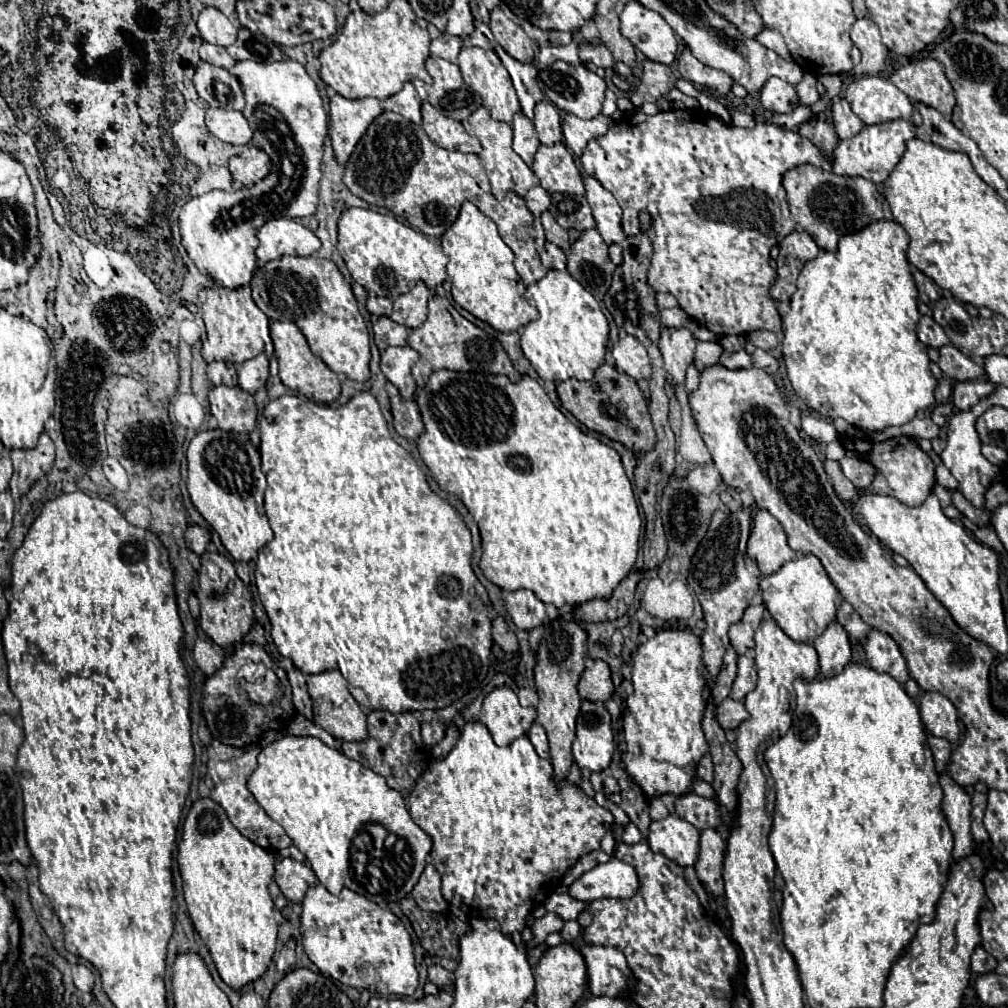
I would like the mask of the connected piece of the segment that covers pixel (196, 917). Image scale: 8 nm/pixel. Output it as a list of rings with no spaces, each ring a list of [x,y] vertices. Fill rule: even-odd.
[[[201,797],[193,803],[193,807],[189,809],[185,817],[177,861],[179,861],[181,877],[183,877],[187,912],[191,915],[191,921],[195,929],[199,931],[201,939],[209,947],[221,979],[233,989],[241,989],[243,985],[259,979],[267,971],[271,957],[275,953],[279,924],[273,915],[281,915],[280,911],[275,909],[269,897],[269,889],[267,889],[269,881],[273,879],[273,869],[275,869],[273,853],[261,849],[259,845],[243,837],[231,825],[231,821],[227,819],[219,803],[215,803],[213,799]]]

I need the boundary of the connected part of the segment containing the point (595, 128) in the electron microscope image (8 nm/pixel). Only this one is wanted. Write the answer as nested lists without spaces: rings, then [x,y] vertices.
[[[571,113],[563,115],[563,135],[565,135],[565,145],[579,157],[585,145],[591,139],[603,137],[609,129],[609,119],[605,115],[597,115],[595,119],[581,121],[579,117],[573,117]]]

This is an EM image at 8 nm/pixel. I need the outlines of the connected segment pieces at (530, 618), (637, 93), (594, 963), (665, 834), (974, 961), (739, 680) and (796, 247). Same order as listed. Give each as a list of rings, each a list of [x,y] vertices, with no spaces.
[[[517,589],[505,593],[505,609],[511,615],[513,623],[523,631],[539,627],[547,617],[545,603],[529,589]]]
[[[645,61],[641,85],[633,91],[631,99],[637,107],[641,107],[641,103],[645,101],[655,103],[657,99],[661,99],[665,93],[669,93],[675,87],[675,81],[677,77],[673,75],[671,67],[655,63],[655,61]]]
[[[585,945],[581,947],[581,953],[587,963],[589,989],[593,995],[619,997],[633,987],[635,977],[619,949]]]
[[[669,815],[661,821],[653,821],[649,827],[647,841],[653,853],[663,853],[681,867],[693,865],[697,861],[699,831],[691,823],[675,815]]]
[[[977,945],[971,955],[971,971],[989,973],[995,969],[995,965],[997,965],[997,961],[989,953],[985,953],[985,949],[981,945]]]
[[[739,655],[739,659],[737,659],[737,677],[733,681],[733,687],[731,687],[731,695],[729,697],[735,699],[735,701],[745,699],[745,695],[755,689],[755,683],[757,683],[755,661],[751,657]]]
[[[795,229],[779,243],[779,257],[777,257],[777,279],[773,283],[773,295],[783,301],[793,295],[795,279],[805,261],[817,257],[821,251],[815,241],[803,231]]]

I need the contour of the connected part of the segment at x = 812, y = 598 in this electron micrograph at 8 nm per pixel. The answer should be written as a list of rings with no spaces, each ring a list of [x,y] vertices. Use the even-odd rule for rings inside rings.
[[[803,555],[785,563],[777,573],[765,575],[759,585],[763,591],[763,601],[767,603],[767,611],[793,641],[813,643],[835,619],[837,589],[815,555]]]

